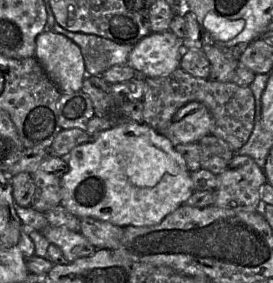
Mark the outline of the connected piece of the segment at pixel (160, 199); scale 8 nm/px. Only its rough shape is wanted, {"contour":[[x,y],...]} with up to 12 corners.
{"contour":[[142,123],[74,147],[61,205],[158,224],[194,193],[175,145]]}

